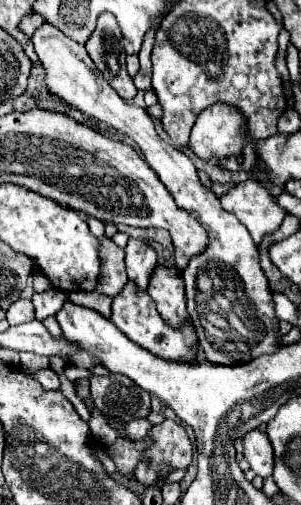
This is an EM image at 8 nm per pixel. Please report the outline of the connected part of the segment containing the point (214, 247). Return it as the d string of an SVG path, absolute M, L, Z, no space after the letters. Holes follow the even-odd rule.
M41 24L33 32L31 42L35 46L35 54L39 56L41 66L45 68L47 88L87 116L105 122L121 134L129 136L141 148L147 164L157 172L159 180L167 186L175 202L183 210L191 212L191 216L195 216L199 224L203 224L203 228L207 228L207 252L195 256L181 272L187 290L187 312L195 326L199 346L205 358L211 364L227 366L245 364L247 360L253 360L257 356L273 354L279 348L281 338L277 328L279 320L275 318L271 306L271 290L267 278L259 266L259 250L251 240L247 228L243 228L243 224L235 216L225 212L219 198L199 182L195 164L181 150L159 138L147 110L123 102L119 96L115 96L115 92L111 92L111 86L107 84L107 80L103 80L103 76L99 76L99 70L95 68L93 60L87 56L81 44L75 44L51 24ZM209 314L223 318L231 330L215 330L215 324L209 322Z

